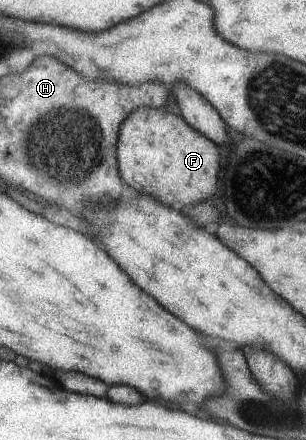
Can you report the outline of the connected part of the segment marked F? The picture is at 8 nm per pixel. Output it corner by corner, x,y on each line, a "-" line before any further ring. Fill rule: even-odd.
137,108
127,116
118,133
117,163
118,172
131,189
149,193
173,207
215,197
219,177
223,177
223,149
191,129
179,113
162,108

